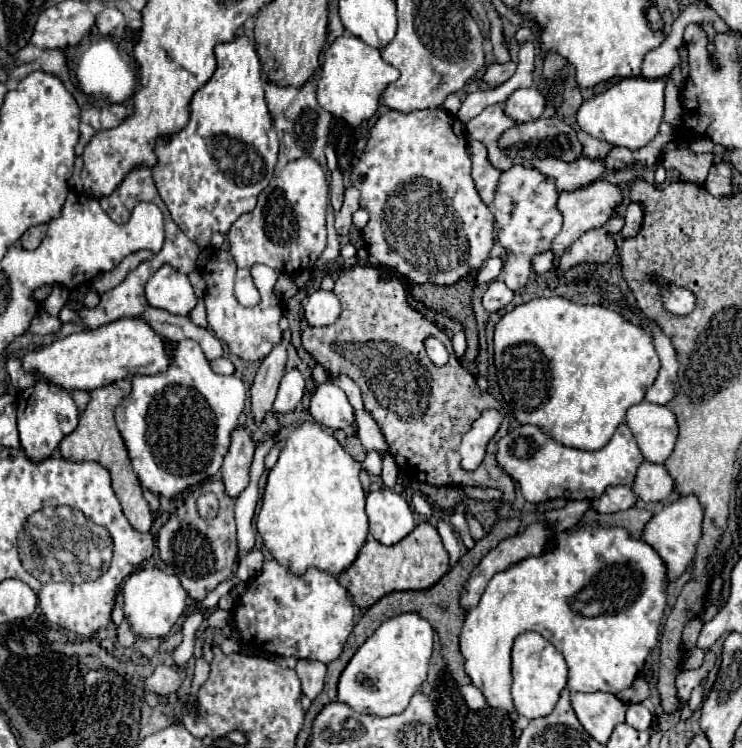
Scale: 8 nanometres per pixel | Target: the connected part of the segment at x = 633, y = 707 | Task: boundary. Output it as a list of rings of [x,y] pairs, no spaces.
[[[629,704],[627,706],[625,722],[629,726],[633,726],[635,730],[649,730],[651,720],[653,720],[653,714],[643,704]]]

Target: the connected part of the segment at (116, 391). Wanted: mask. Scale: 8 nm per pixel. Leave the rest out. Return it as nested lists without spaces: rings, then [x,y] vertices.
[[[119,380],[119,382],[113,382],[113,384],[107,384],[103,388],[95,388],[91,392],[91,400],[83,412],[83,416],[79,418],[79,424],[77,428],[65,436],[59,444],[59,452],[65,460],[93,460],[93,462],[99,462],[103,464],[109,474],[111,474],[111,482],[113,482],[113,490],[115,490],[115,496],[117,500],[121,502],[123,506],[123,514],[125,518],[131,522],[131,526],[139,532],[149,532],[151,524],[153,524],[153,512],[149,508],[149,504],[145,502],[143,494],[141,494],[141,484],[137,480],[137,474],[133,472],[131,468],[131,462],[129,462],[129,456],[127,456],[127,448],[123,444],[123,438],[119,436],[119,430],[115,426],[115,420],[113,420],[113,414],[115,414],[115,408],[121,404],[121,400],[131,392],[131,380]]]

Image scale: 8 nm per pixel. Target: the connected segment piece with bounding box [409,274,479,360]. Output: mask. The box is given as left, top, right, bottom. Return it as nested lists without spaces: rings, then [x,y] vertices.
[[[475,274],[461,278],[453,286],[435,286],[435,284],[409,284],[409,292],[415,300],[423,302],[429,310],[445,314],[447,318],[461,322],[467,334],[467,360],[475,360],[479,344],[477,344],[477,328],[475,316],[471,310],[471,292],[475,288]]]

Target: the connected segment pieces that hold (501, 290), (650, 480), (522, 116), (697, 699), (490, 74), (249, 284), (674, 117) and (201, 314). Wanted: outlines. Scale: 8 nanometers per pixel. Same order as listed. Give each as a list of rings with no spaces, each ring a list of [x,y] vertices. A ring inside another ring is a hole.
[[[493,280],[483,294],[483,306],[487,312],[497,312],[505,308],[513,300],[513,292],[505,286],[503,280]]]
[[[641,462],[633,480],[633,492],[645,502],[663,502],[675,490],[673,478],[663,464]]]
[[[535,88],[515,90],[507,100],[503,112],[515,122],[537,120],[545,110],[545,96]]]
[[[703,678],[703,680],[701,680],[701,684],[699,684],[699,686],[695,686],[695,688],[693,688],[693,692],[691,692],[691,698],[689,698],[689,708],[691,708],[691,710],[697,710],[697,708],[701,706],[703,690],[705,690],[705,678]]]
[[[493,62],[487,66],[485,74],[483,74],[483,82],[487,86],[501,86],[503,82],[507,82],[515,72],[515,62],[507,62],[507,64],[499,64],[499,62]]]
[[[247,268],[237,270],[237,280],[235,280],[235,298],[239,300],[239,304],[243,306],[255,306],[259,304],[259,290],[255,288],[251,274]]]
[[[667,76],[663,120],[669,122],[669,124],[679,124],[679,116],[681,116],[681,106],[679,106],[679,88],[673,84],[671,76]]]
[[[203,300],[197,302],[197,306],[189,312],[189,316],[191,316],[191,320],[193,320],[197,326],[207,328],[207,320],[205,320],[205,304],[203,304]]]

